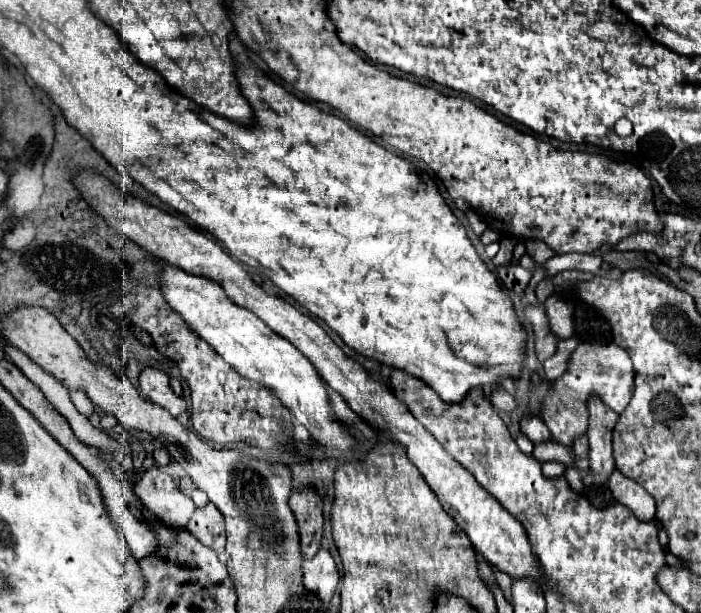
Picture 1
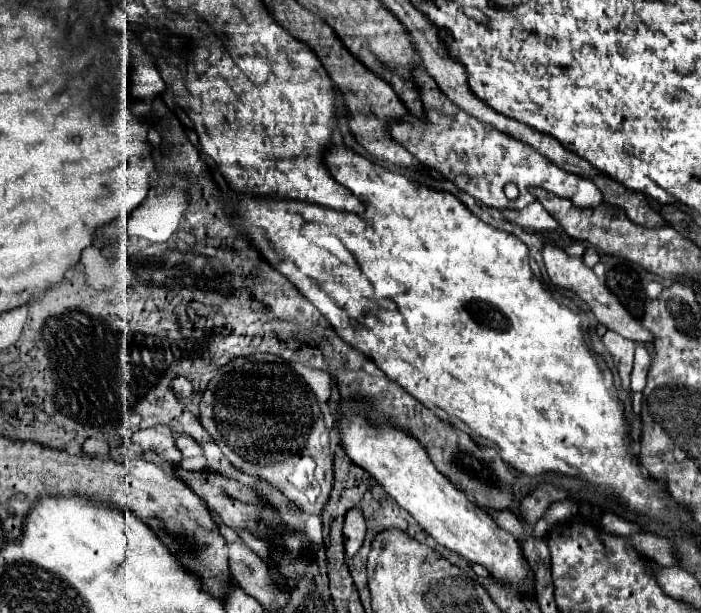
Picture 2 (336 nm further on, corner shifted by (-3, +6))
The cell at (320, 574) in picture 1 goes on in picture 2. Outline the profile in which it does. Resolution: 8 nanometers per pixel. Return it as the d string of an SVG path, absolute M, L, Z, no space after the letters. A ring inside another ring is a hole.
M353 507L347 511L345 515L345 527L343 527L343 537L345 537L345 553L349 557L353 557L361 545L363 545L363 539L365 539L365 533L367 533L367 527L365 527L365 517L363 517L363 511L361 507Z

